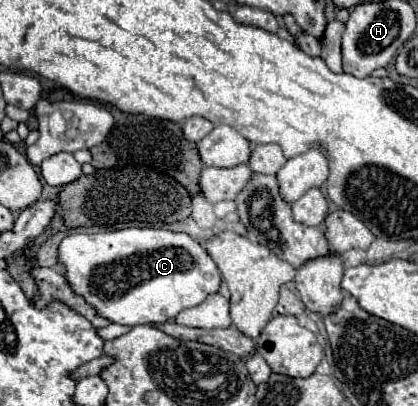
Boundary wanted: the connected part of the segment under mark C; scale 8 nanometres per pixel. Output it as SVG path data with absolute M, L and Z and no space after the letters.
M123 228L101 234L71 234L59 244L59 260L67 268L69 286L81 294L99 316L125 326L167 322L181 310L201 304L209 294L219 292L221 274L205 248L189 234L155 230L155 228Z

